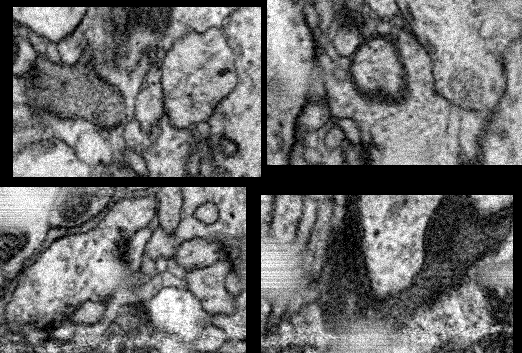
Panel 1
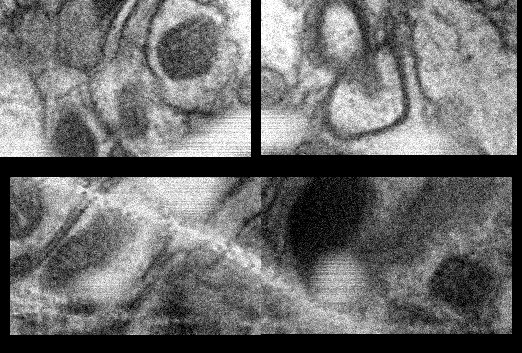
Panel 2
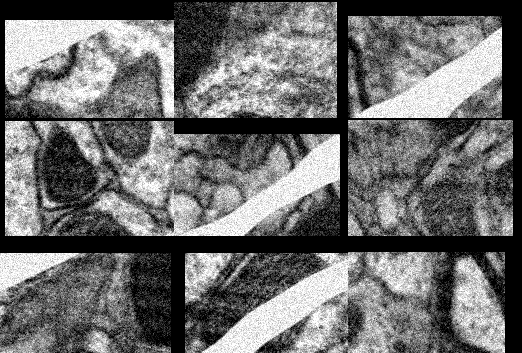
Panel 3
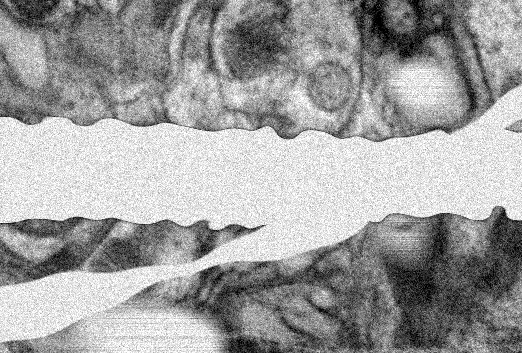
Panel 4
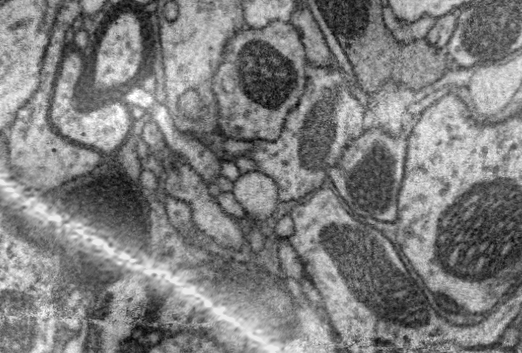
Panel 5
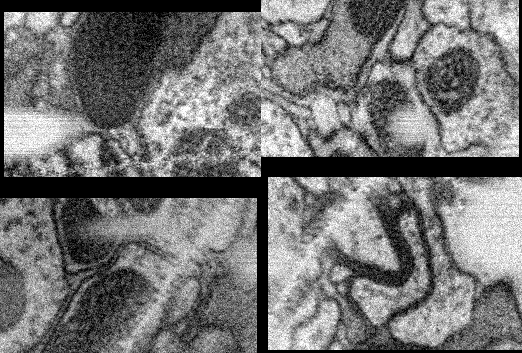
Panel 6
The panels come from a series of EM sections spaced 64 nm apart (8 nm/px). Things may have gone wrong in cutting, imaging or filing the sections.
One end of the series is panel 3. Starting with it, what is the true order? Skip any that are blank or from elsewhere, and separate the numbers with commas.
3, 6, 5, 2, 4, 1

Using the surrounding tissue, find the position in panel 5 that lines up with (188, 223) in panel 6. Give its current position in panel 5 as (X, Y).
(274, 175)

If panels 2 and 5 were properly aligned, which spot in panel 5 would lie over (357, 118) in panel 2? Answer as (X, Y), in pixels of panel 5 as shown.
(96, 130)

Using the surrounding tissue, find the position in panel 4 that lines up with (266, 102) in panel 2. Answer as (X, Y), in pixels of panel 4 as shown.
(333, 103)

